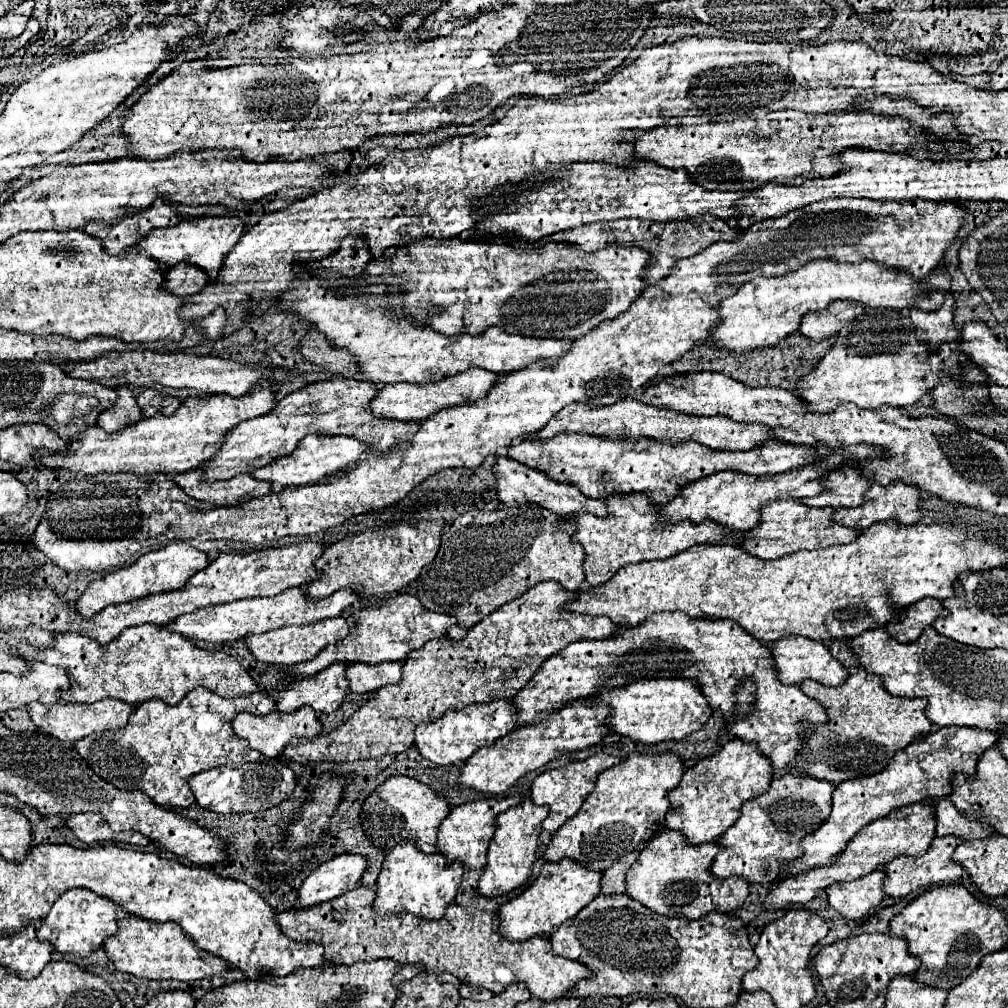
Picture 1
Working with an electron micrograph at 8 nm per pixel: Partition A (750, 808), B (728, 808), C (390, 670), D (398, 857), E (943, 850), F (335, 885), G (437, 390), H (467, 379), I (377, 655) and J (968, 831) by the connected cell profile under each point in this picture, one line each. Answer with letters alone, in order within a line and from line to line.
A
B
C
D
E
F
G H
I
J

